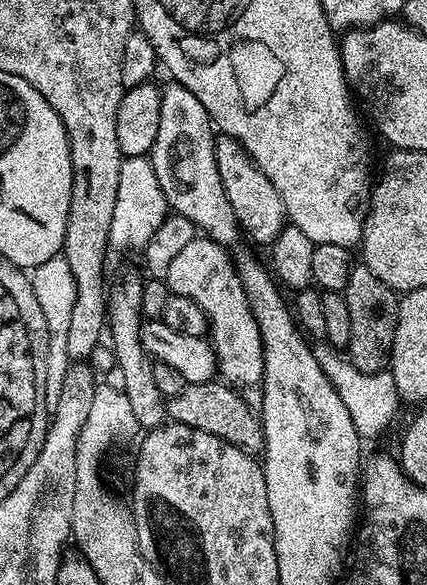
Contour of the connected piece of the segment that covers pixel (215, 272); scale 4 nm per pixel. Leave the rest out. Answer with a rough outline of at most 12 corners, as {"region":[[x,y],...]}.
{"region":[[193,239],[167,289],[207,315],[218,375],[263,378],[263,339],[231,255]]}

